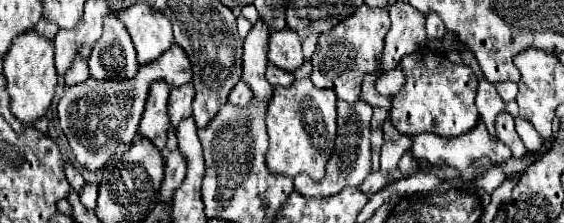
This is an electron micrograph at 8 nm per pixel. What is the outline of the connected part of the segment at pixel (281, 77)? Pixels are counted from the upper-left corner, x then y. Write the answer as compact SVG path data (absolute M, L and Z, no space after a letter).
M274 64L268 66L268 70L266 70L266 78L268 78L268 82L270 82L272 86L290 86L290 84L294 82L294 74L284 72L282 68L276 68Z

